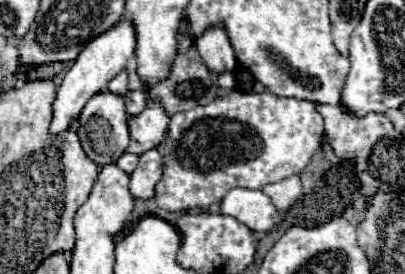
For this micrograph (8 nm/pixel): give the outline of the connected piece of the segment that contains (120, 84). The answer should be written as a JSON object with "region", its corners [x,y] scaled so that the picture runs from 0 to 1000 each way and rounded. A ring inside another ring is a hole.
{"region":[[[301,259],[296,274],[286,274],[272,310],[267,310],[272,339],[291,339],[291,347],[311,347],[316,339],[316,266]]]}

